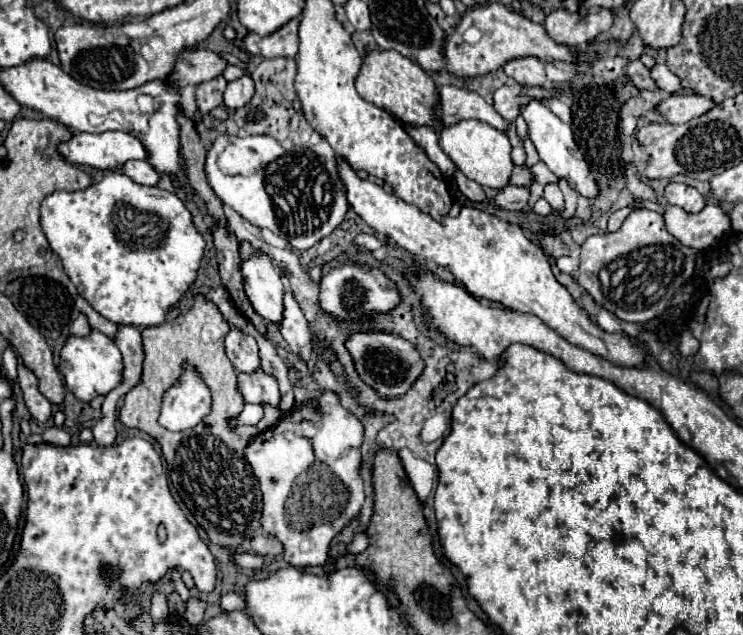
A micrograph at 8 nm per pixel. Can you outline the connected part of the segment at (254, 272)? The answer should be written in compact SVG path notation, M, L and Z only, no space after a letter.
M241 242L241 274L245 280L245 292L253 308L261 308L265 320L279 324L283 318L283 282L281 270L271 262L271 258L255 248L251 242Z

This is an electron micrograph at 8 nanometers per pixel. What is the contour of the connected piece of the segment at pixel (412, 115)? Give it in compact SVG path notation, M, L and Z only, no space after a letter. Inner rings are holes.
M369 50L363 68L357 76L357 92L363 100L373 102L375 106L391 112L401 124L407 126L431 126L435 132L441 132L439 118L435 114L435 106L439 102L439 90L433 78L413 60L401 56L395 50Z

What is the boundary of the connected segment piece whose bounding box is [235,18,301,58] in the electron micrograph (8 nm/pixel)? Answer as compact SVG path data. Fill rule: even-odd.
M299 18L291 20L289 24L285 24L283 28L279 28L275 34L271 36L257 36L253 32L247 34L247 38L243 40L235 40L235 44L239 48L243 48L245 52L249 52L251 56L259 54L263 58L297 58L297 46L299 46Z

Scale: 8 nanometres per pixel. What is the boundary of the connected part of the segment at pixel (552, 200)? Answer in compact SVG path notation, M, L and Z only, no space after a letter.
M557 182L545 184L545 194L543 194L543 198L545 198L545 200L547 200L547 202L557 210L557 212L563 210L563 194L561 194Z

